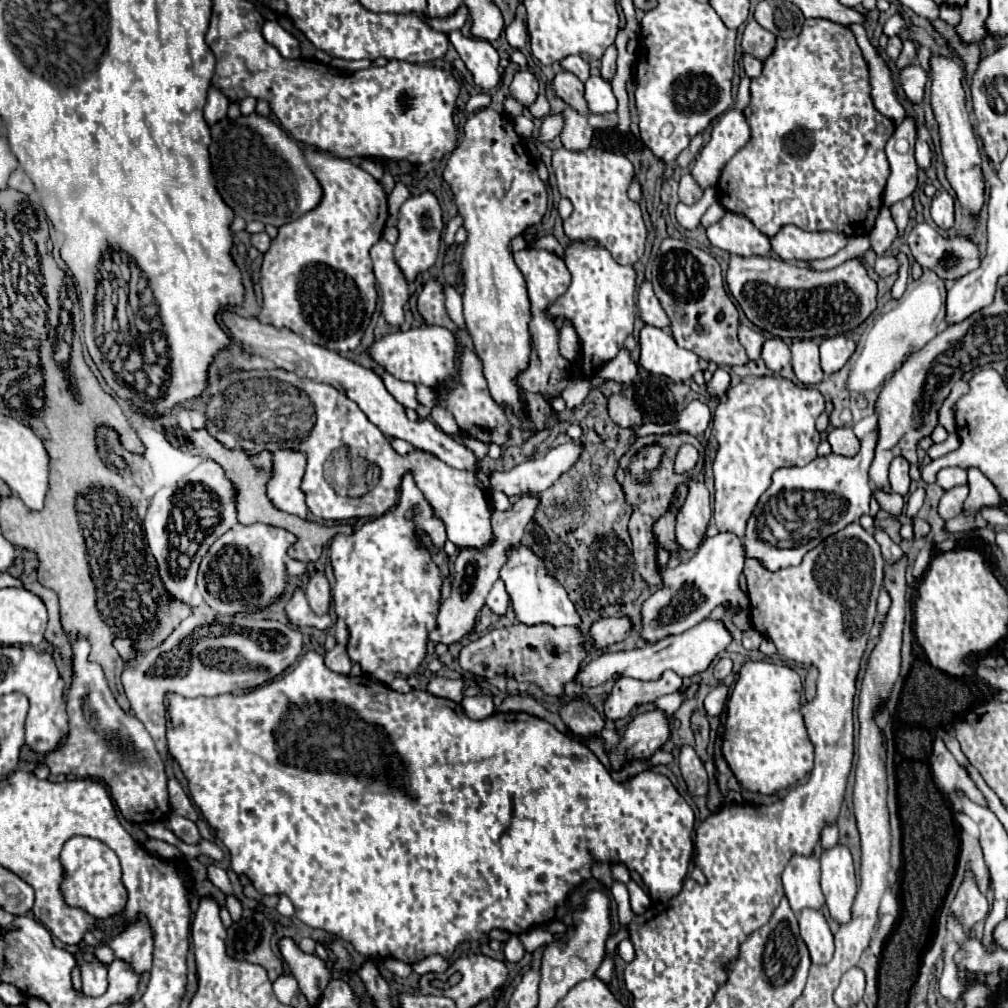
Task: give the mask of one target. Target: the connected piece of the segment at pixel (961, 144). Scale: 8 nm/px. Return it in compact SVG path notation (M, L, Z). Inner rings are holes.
M932 55L930 57L930 73L932 73L932 93L930 93L930 103L934 117L938 121L938 131L940 131L940 149L944 157L944 169L946 169L946 179L952 185L956 199L960 201L960 207L964 213L976 217L982 211L984 205L984 175L982 175L982 155L980 155L980 145L974 135L968 109L966 109L966 93L962 89L962 77L964 77L964 67L946 57L946 55Z

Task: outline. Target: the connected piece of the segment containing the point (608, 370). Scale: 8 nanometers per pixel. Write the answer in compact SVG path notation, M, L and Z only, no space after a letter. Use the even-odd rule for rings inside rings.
M622 349L614 361L608 361L606 365L602 365L598 375L608 381L612 379L616 383L630 383L636 377L636 365L630 361L630 353Z

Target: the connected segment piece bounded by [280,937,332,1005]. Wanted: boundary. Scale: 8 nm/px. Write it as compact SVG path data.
M288 937L280 941L280 951L284 961L290 965L290 973L298 981L300 991L306 995L310 1005L316 1005L328 981L332 979L332 969L318 955L302 953L298 945Z

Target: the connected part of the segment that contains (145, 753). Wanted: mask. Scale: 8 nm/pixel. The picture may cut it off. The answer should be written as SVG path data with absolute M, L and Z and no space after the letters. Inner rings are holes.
M86 639L74 641L72 653L76 675L66 693L70 735L64 745L46 755L44 763L54 775L64 773L76 775L80 779L100 779L110 789L112 799L116 801L124 819L138 825L158 823L166 813L170 813L170 801L166 793L166 773L162 769L162 759L154 749L150 733L146 733L146 727L132 713L124 713L120 709L108 689L102 667L98 663L88 661L90 643ZM84 705L88 705L88 713L84 713ZM110 737L128 739L134 749L134 757L126 759L118 747L112 747Z

